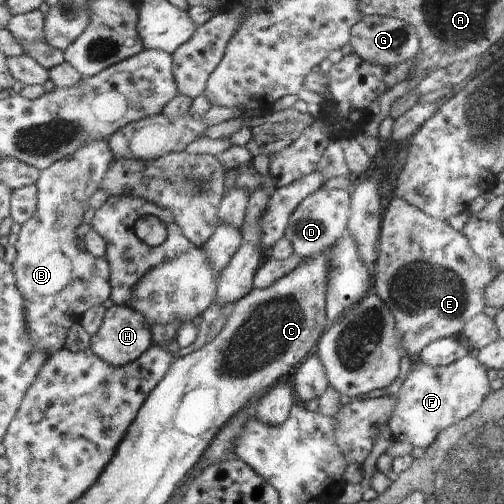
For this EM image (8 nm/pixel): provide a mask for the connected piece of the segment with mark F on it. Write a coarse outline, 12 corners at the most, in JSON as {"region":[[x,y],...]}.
{"region":[[475,353],[415,356],[387,425],[423,449],[491,391]]}

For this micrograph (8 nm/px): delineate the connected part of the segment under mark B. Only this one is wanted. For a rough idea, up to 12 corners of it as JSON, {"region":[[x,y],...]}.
{"region":[[106,141],[41,170],[11,264],[46,358],[110,296],[76,228],[113,159]]}

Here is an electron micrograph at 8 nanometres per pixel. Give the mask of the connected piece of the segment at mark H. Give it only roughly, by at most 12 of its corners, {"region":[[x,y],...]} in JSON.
{"region":[[126,305],[105,310],[91,351],[112,366],[153,345],[151,325]]}

